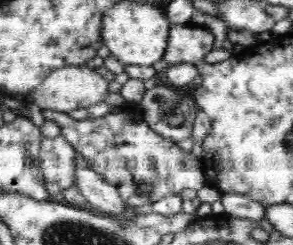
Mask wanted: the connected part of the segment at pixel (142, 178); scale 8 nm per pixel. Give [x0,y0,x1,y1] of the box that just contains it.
[41,110,205,208]

